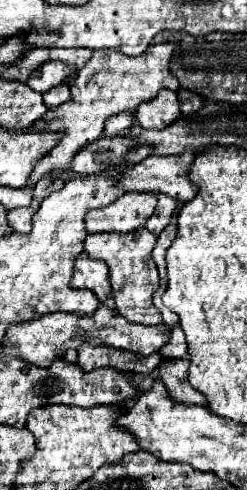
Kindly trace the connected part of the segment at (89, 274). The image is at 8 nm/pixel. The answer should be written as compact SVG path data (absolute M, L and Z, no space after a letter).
M83 251L75 259L75 273L73 273L73 279L71 279L71 287L89 289L97 295L97 299L103 305L107 305L109 309L115 309L107 275L109 275L107 263L105 261L93 261Z

